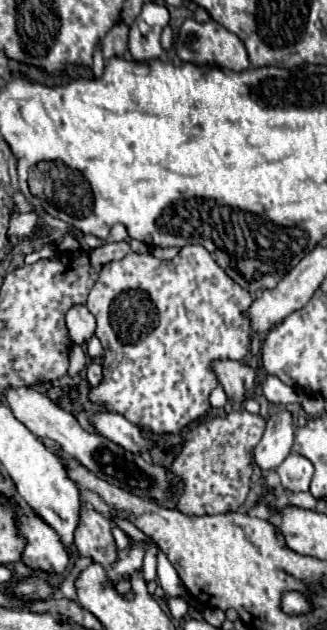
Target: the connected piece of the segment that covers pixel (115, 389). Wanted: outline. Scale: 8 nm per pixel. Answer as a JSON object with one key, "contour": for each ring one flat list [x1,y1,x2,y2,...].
{"contour":[[188,245,182,247,180,253,170,259,170,261,160,261,150,253,128,253,122,261,116,263,108,263,102,267,100,277,96,281,96,285,90,289,88,295,88,303,86,307,90,309,90,313,96,317,98,327,96,327,96,337,100,339,102,347,104,347,104,359,102,359,102,383,94,389,88,391,88,399,92,403,102,405,106,411,116,411,120,415,124,415,130,423,134,423,138,429,154,433,154,435,164,435,164,433,180,433,182,429,190,427,190,423,196,423,200,417,204,417,210,411,210,391,218,385,218,379,214,375,214,371,210,369,210,363,216,359,236,359,242,361,248,353,250,347,250,337,252,337,252,327,250,327,250,319,246,317,246,311,252,303,252,297,246,289,242,289,238,283,234,283,212,259,212,255,202,247,202,245]]}

